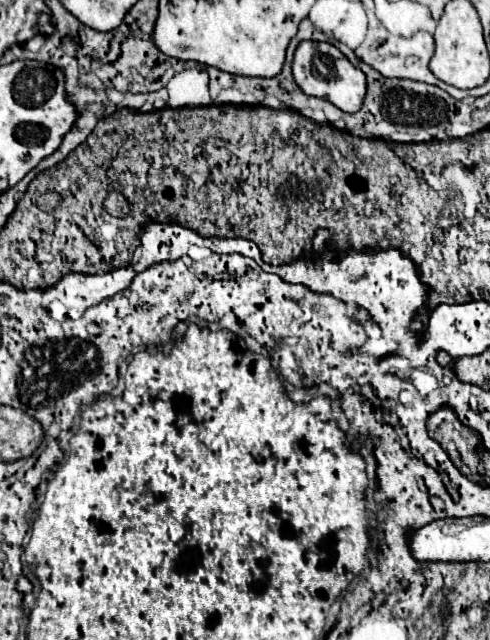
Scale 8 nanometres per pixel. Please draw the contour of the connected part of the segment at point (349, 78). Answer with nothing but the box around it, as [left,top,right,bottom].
[293,40,365,112]

